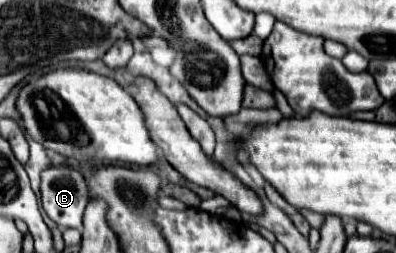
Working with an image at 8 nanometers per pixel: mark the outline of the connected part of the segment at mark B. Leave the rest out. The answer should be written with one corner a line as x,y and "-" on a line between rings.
51,166
41,174
41,204
61,228
83,230
83,210
89,202
85,176
73,166

